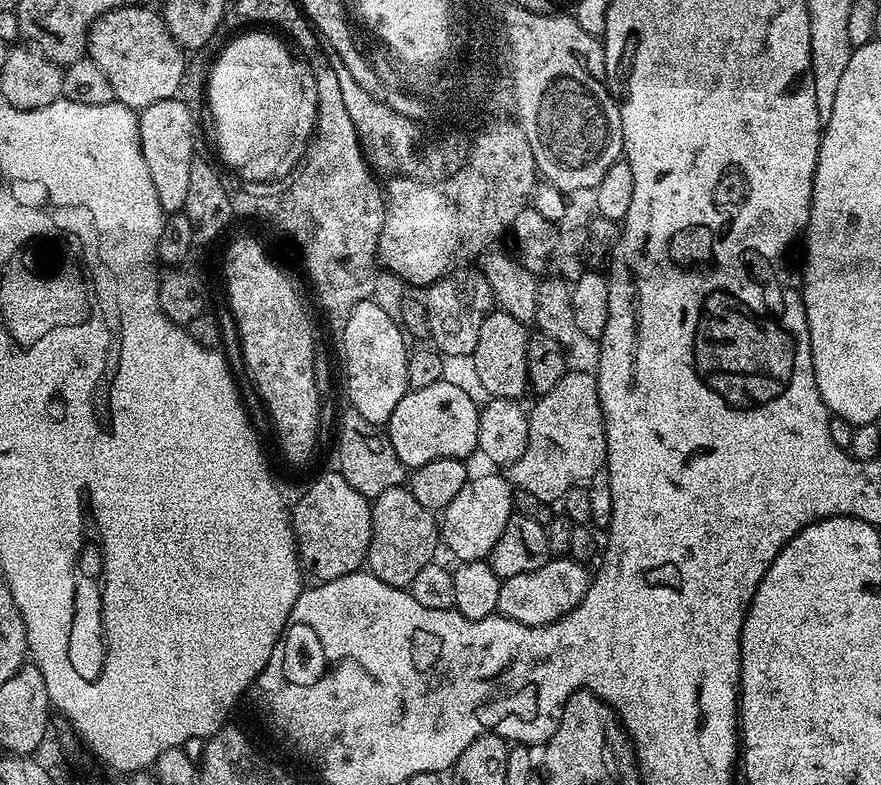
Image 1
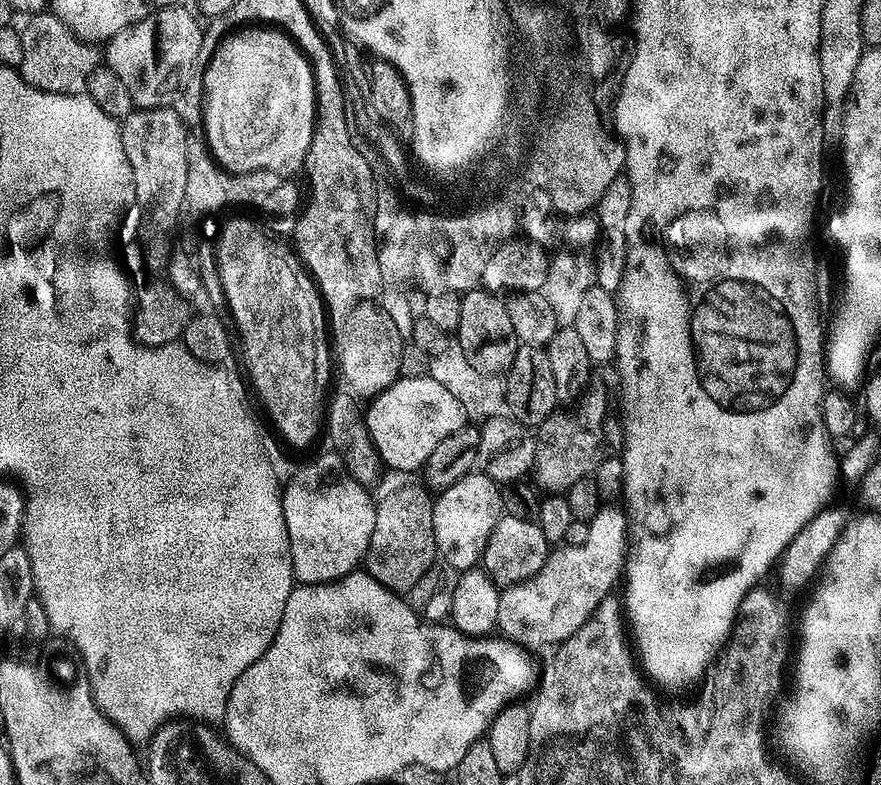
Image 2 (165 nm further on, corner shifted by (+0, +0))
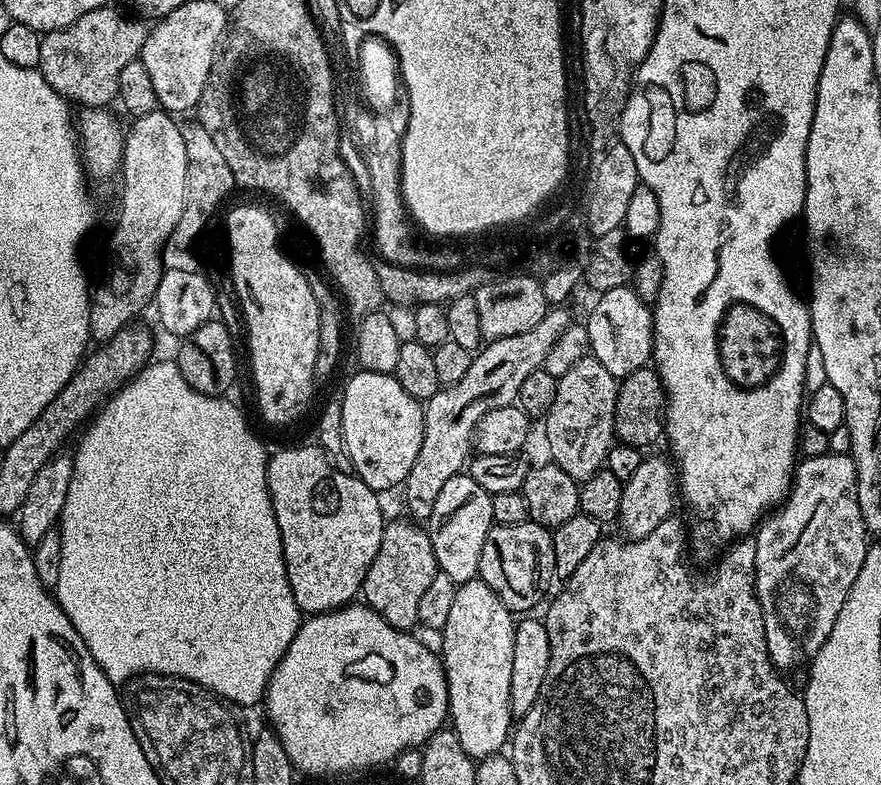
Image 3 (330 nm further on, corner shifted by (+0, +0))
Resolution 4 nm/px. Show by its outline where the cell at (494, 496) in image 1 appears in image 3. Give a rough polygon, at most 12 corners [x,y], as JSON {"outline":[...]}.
{"outline":[[450,478],[426,521],[439,571],[480,575],[492,493]]}

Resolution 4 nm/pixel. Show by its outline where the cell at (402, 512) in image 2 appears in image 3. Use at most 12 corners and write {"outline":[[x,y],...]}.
{"outline":[[385,523],[362,600],[412,630],[438,569],[427,531]]}

